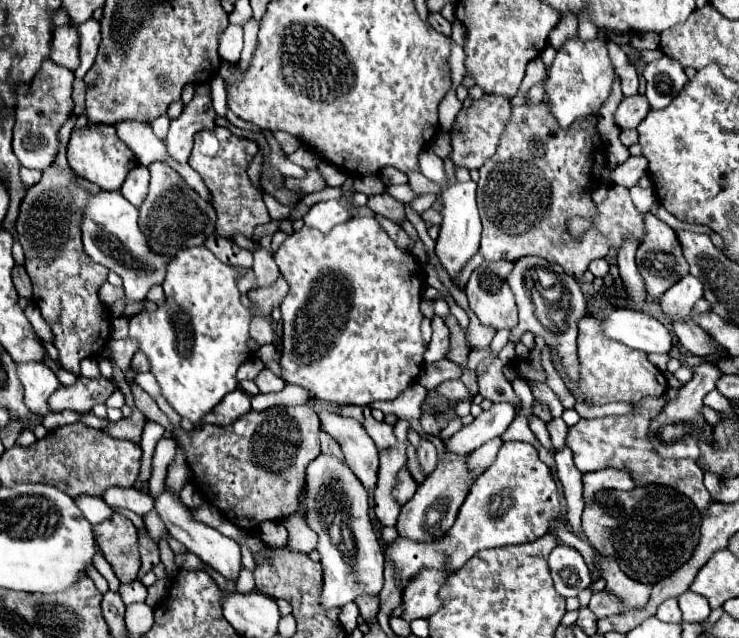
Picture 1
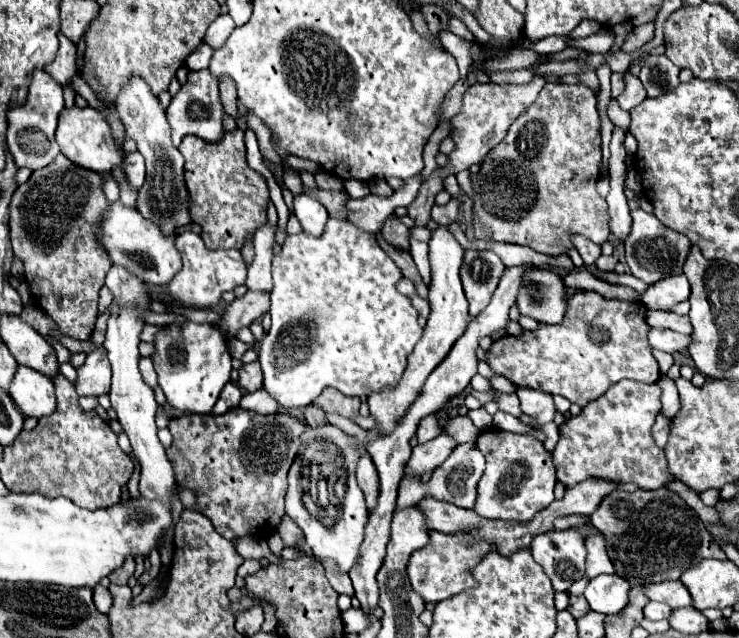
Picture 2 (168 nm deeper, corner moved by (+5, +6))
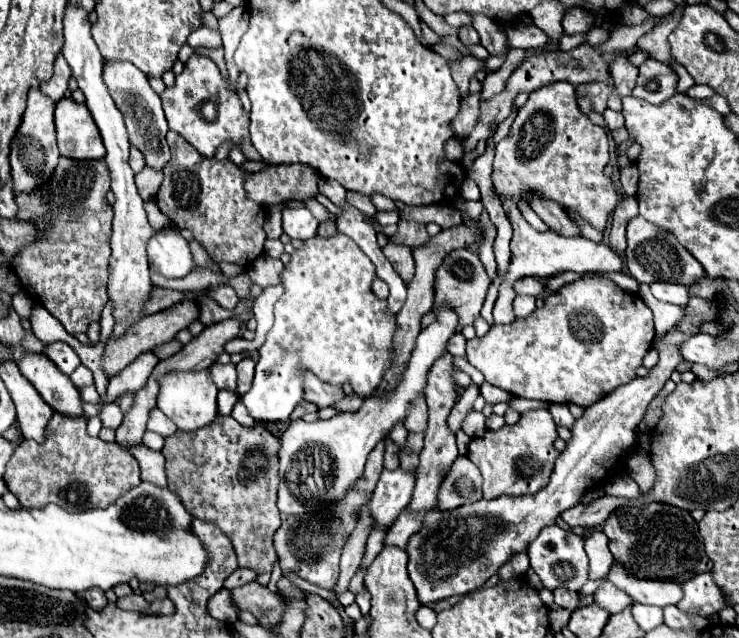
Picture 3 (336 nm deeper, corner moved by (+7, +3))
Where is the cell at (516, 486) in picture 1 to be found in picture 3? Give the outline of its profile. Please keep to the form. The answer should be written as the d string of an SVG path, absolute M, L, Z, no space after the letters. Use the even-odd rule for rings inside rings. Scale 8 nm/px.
M548 409L526 411L520 415L516 425L504 425L498 431L488 431L484 437L472 439L468 459L484 477L484 499L496 499L500 495L526 495L546 487L554 471L554 461L560 455L554 447L556 439L556 425Z

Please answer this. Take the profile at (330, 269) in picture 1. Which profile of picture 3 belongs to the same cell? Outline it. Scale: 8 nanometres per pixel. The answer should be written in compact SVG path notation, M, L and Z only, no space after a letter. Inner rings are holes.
M338 233L330 239L312 237L302 249L292 253L292 261L282 271L284 295L274 305L274 327L268 331L266 343L260 347L252 389L242 395L248 415L256 423L286 421L294 407L302 401L302 373L312 371L322 381L336 387L350 387L360 395L374 395L376 387L390 367L392 339L396 333L396 317L388 313L386 301L378 299L370 285L376 277L372 261L356 247L352 239Z

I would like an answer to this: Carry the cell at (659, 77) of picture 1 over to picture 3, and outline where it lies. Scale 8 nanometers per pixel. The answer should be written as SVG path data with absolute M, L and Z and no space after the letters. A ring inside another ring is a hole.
M650 57L646 63L640 65L638 83L632 95L652 105L660 105L676 93L676 83L678 83L678 75L664 63Z

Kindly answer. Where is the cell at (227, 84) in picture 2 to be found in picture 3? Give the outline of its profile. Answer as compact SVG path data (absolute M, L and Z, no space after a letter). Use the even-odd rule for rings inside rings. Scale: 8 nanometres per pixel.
M216 47L216 49L208 49L206 57L210 57L222 71L222 75L228 79L228 73L226 73L226 65L224 65L224 49L222 47Z

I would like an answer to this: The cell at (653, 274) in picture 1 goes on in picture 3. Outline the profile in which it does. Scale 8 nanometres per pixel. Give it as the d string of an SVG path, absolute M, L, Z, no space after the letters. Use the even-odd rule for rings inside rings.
M640 215L628 221L626 241L628 241L628 247L624 253L626 265L628 265L630 275L638 283L650 285L654 281L664 281L664 283L680 283L680 285L688 287L690 283L694 283L706 275L702 265L676 241L676 237L670 231L652 225L650 221L646 221Z

